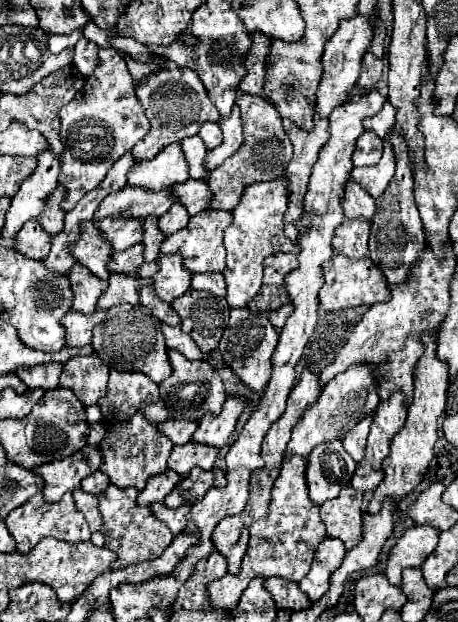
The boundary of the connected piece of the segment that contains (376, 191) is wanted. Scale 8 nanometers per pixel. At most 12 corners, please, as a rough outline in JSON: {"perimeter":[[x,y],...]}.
{"perimeter":[[392,148],[380,162],[352,168],[350,180],[377,199],[394,174]]}

